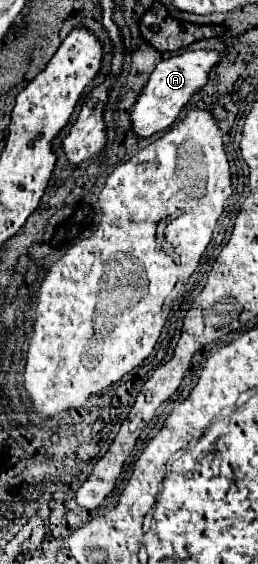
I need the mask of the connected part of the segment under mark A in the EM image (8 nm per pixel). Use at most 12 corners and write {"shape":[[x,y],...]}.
{"shape":[[186,50],[162,60],[136,98],[136,138],[174,124],[222,58]]}

